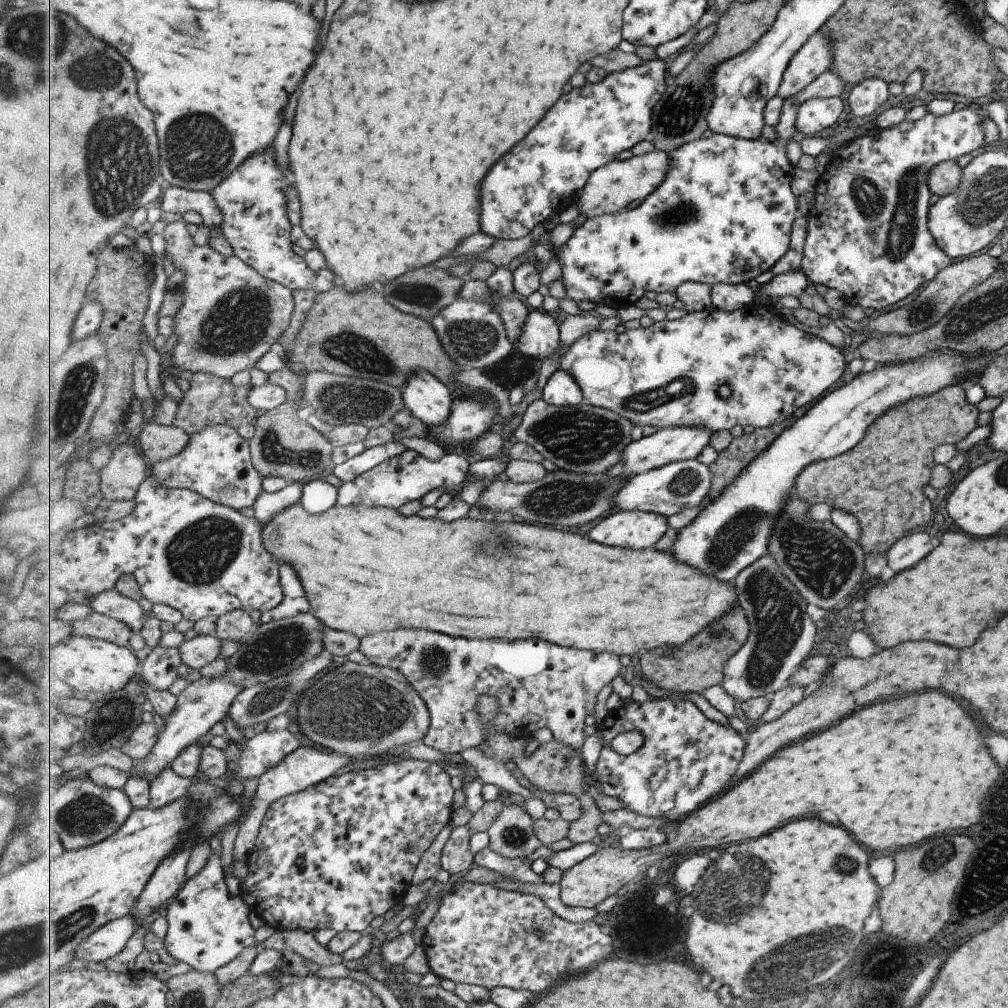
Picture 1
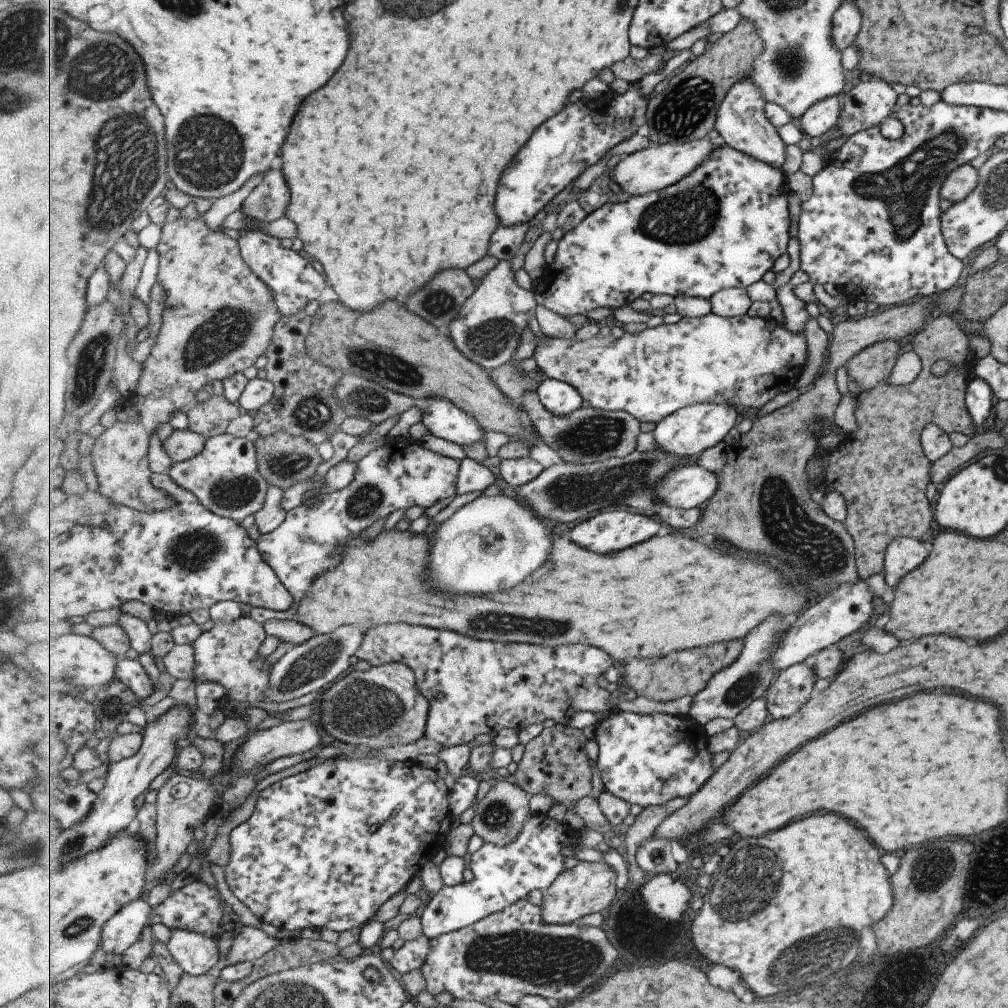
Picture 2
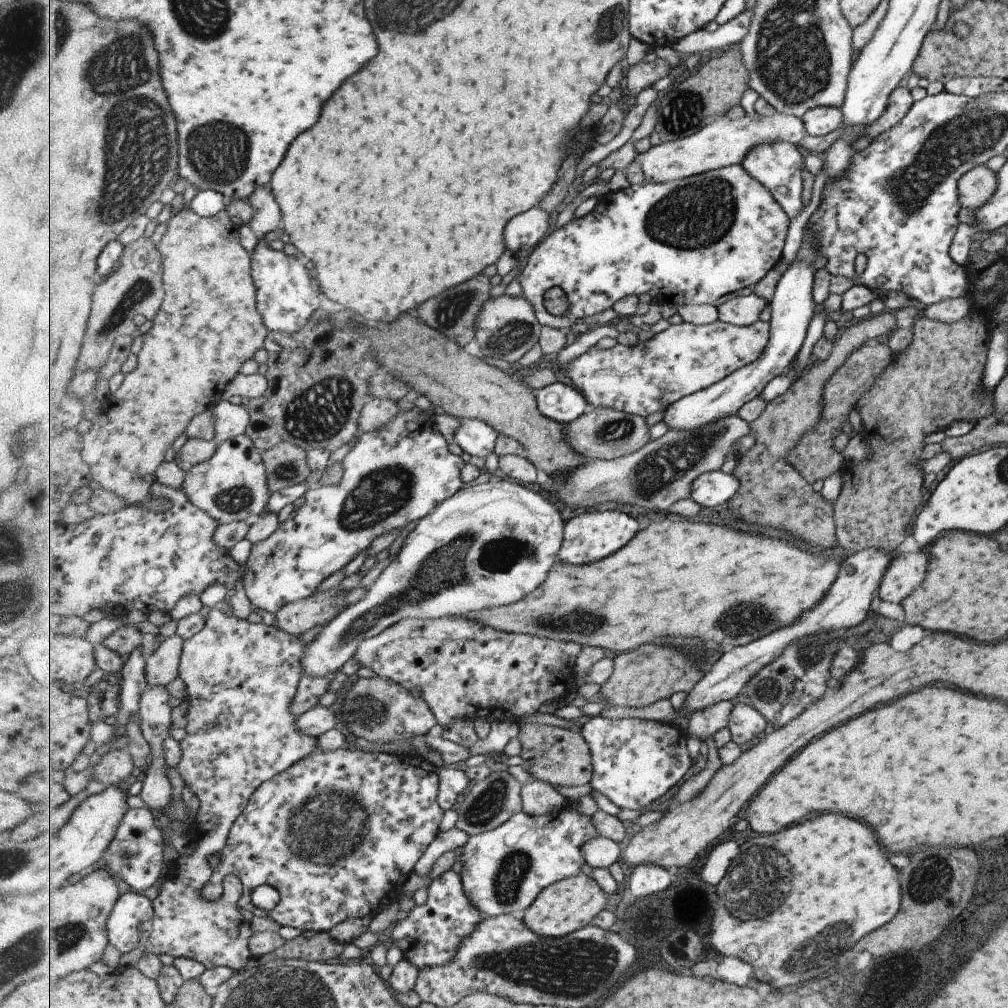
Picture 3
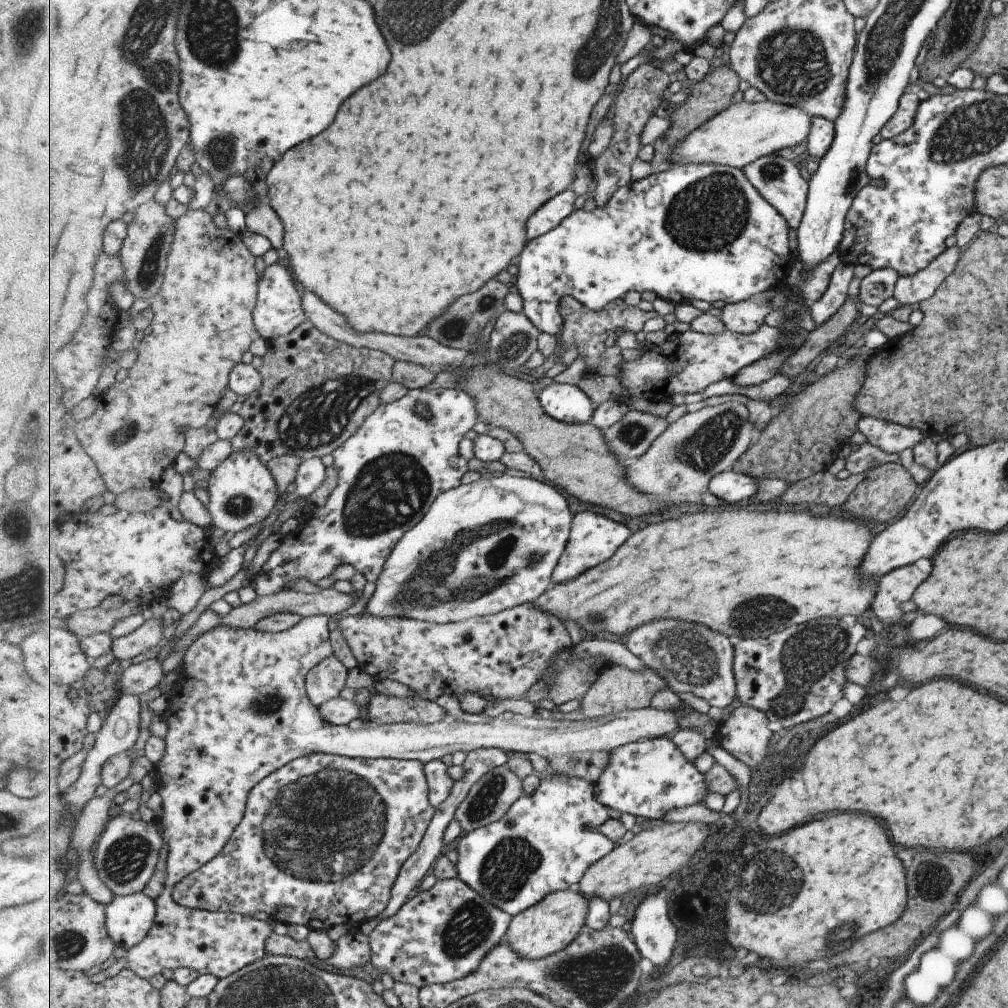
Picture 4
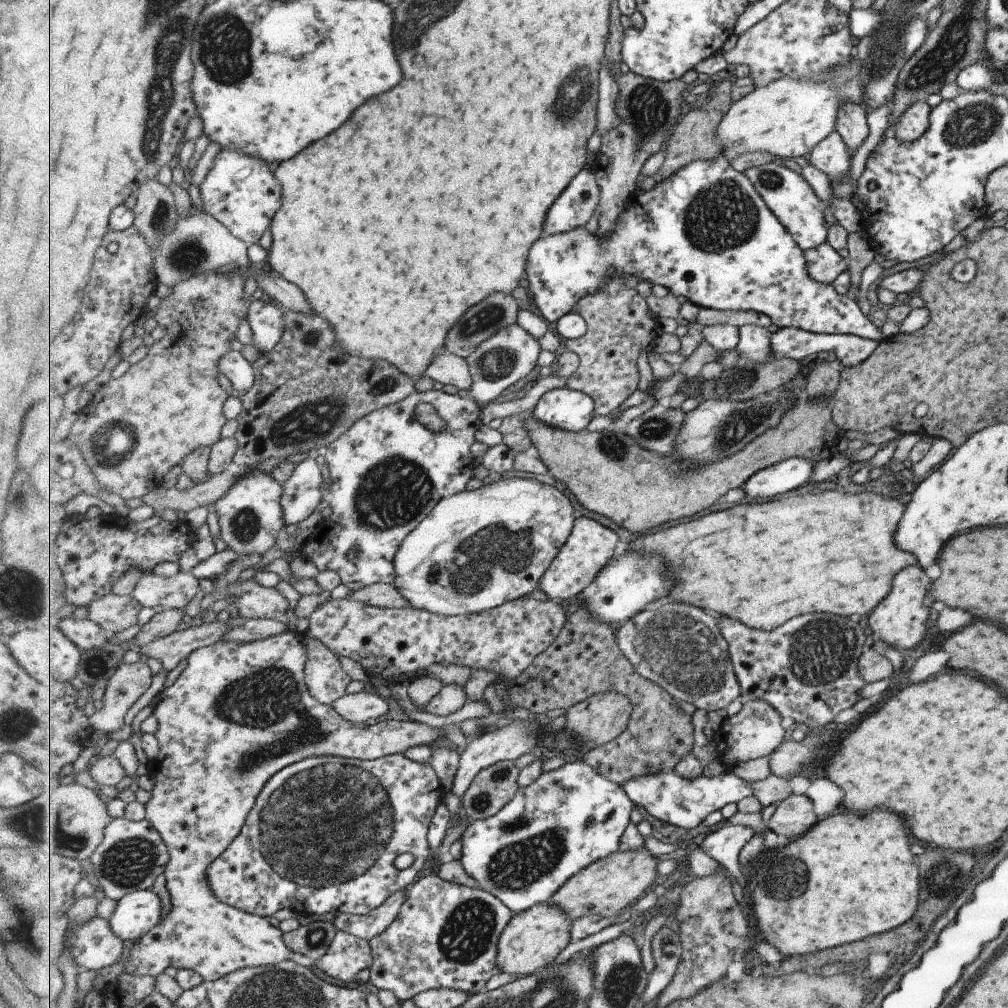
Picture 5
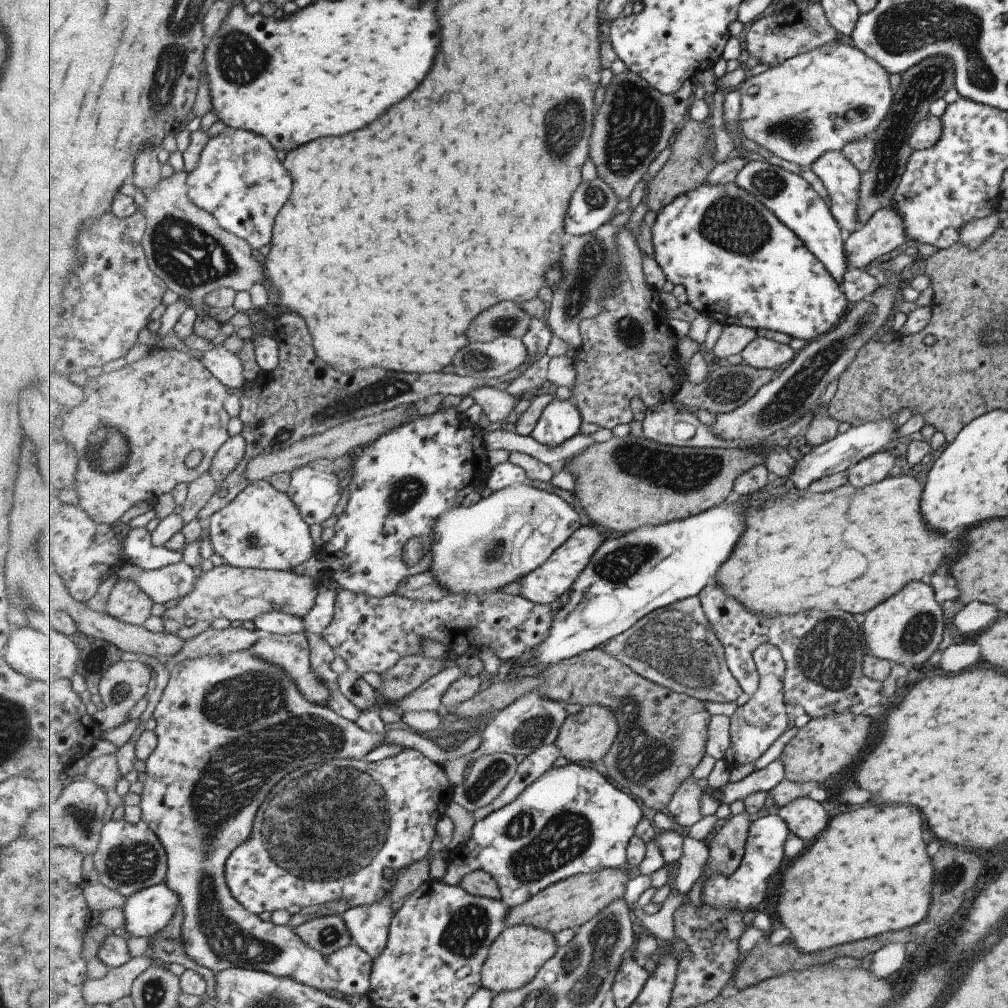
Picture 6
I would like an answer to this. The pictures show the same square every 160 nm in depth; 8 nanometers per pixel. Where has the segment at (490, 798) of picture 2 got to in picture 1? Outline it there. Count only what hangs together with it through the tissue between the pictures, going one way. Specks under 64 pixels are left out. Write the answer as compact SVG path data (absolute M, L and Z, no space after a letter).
M508 804L487 832L491 850L506 859L525 859L545 845L534 829L534 820L519 804Z

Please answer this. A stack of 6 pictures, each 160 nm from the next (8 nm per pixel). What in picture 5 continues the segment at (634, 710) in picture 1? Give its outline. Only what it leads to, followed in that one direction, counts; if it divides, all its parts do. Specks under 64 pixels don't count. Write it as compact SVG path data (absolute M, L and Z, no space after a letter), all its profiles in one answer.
M669 769L632 778L621 786L634 805L643 806L650 815L668 823L669 828L673 826L697 828L701 822L705 822L707 816L721 810L729 802L741 802L743 798L754 794L747 781L730 771L717 776L701 775L690 779L678 773L676 769Z

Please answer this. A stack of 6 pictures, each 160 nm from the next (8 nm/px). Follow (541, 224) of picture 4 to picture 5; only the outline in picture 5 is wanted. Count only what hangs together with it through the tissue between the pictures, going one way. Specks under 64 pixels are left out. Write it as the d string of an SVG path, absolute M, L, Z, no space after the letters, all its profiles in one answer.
M585 168L575 177L547 214L543 236L570 231L586 225L593 212L598 211L601 198L596 175Z

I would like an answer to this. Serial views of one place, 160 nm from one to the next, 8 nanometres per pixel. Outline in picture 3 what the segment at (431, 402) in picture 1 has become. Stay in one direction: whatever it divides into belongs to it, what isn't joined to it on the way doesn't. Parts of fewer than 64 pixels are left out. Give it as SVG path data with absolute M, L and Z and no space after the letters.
M465 419L453 432L453 441L470 456L487 458L496 449L498 432L481 419Z

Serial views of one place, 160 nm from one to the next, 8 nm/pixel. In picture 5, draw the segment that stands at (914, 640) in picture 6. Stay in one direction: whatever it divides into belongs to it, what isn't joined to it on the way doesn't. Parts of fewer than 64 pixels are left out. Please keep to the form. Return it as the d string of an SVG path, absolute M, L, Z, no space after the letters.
M905 566L894 574L891 579L891 588L887 594L875 605L868 614L868 627L872 630L873 639L883 641L889 646L913 648L925 634L925 620L927 608L923 608L923 596L927 592L929 578L923 574L920 566Z

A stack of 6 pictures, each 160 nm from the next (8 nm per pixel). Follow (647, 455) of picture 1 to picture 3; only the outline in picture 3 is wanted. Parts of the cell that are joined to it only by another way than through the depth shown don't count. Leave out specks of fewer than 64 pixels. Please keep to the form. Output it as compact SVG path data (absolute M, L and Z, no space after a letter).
M807 234L803 237L796 258L782 274L774 290L770 302L771 330L766 352L758 361L736 370L729 377L725 377L722 381L710 386L709 389L683 397L671 405L663 414L663 421L669 430L697 431L702 426L734 417L747 402L751 402L753 398L761 395L771 380L783 375L793 364L792 360L797 358L805 344L811 317L818 309L813 298L815 271L813 271L812 263L816 257L819 257L817 256L819 252L817 252L815 236L817 234Z

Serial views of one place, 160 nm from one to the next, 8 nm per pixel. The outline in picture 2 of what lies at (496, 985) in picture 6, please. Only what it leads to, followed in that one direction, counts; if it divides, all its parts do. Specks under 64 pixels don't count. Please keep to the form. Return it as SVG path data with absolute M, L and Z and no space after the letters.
M578 861L570 868L565 869L550 888L543 892L544 919L551 924L577 923L579 918L593 914L602 913L608 909L617 896L617 872L607 862Z

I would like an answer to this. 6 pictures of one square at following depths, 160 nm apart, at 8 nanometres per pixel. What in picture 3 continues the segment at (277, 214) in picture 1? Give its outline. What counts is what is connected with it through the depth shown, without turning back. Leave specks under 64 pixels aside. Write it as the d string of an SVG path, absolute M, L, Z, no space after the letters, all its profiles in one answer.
M265 239L258 241L250 252L252 256L252 277L258 287L258 307L262 317L271 331L286 333L303 328L308 318L321 306L322 289L316 280L315 273L308 270L299 256L273 250Z

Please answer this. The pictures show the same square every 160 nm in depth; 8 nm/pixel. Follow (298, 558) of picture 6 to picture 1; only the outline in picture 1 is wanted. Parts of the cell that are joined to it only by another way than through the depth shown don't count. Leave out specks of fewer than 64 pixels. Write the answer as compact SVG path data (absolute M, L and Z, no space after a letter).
M222 424L209 425L190 435L189 444L177 456L167 460L160 460L150 464L151 476L155 477L168 489L191 489L199 492L205 498L213 502L224 504L237 510L250 509L257 496L265 491L263 484L264 477L255 468L252 458L252 448L248 441L239 431L237 426Z

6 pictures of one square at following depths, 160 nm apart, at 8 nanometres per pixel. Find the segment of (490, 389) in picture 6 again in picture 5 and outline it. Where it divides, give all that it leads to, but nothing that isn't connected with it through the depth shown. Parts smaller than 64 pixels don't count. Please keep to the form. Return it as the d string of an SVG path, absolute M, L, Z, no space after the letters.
M445 347L434 354L426 374L441 384L449 384L459 390L468 389L473 384L467 359L449 353Z

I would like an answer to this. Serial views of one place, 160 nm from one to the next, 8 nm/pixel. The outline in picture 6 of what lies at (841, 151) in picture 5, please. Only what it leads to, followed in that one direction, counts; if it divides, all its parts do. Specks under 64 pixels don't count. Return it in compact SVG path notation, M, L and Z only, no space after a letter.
M828 150L817 158L809 169L821 180L834 217L839 226L848 232L857 230L855 209L857 208L860 172L839 150Z

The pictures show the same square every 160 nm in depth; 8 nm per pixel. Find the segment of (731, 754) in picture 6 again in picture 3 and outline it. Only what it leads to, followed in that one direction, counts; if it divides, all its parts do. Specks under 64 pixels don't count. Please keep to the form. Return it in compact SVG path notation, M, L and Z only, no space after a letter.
M739 703L731 715L728 728L737 744L749 744L765 732L769 721L751 703Z

